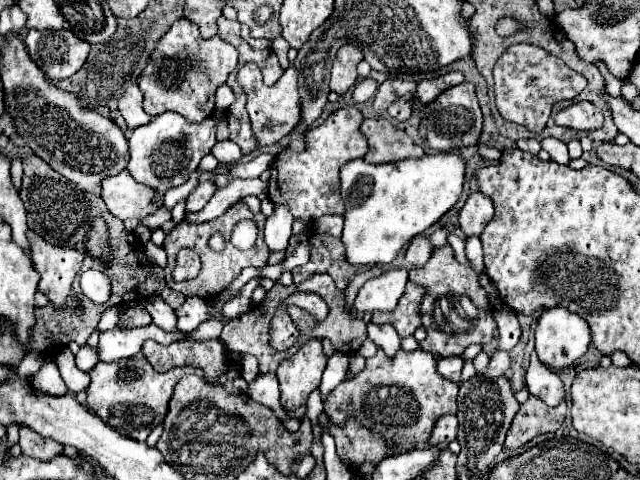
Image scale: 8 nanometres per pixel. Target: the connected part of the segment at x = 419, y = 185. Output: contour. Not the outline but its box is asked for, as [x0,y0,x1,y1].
[340,153,464,265]

